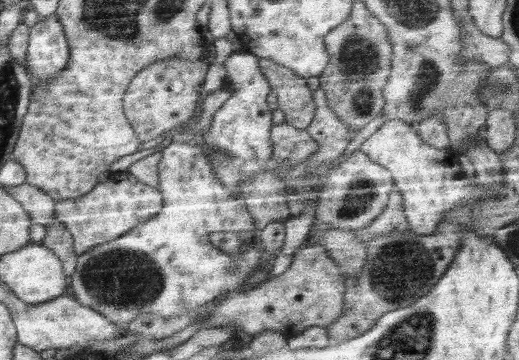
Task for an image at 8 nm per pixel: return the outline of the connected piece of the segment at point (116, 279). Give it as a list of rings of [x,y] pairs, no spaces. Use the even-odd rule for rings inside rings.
[[[171,143],[160,152],[160,155],[162,158],[158,164],[158,175],[161,178],[159,189],[163,197],[160,213],[117,239],[95,245],[88,253],[79,255],[76,271],[71,275],[73,296],[85,306],[91,306],[105,314],[111,322],[119,326],[131,323],[139,314],[151,313],[171,318],[183,312],[191,312],[215,300],[223,291],[244,286],[244,281],[250,278],[254,271],[259,271],[259,263],[268,259],[262,248],[258,251],[252,247],[257,229],[245,202],[215,176],[215,171],[202,147],[191,143]],[[217,231],[239,231],[249,235],[244,244],[243,254],[230,257],[225,251],[216,248],[210,241],[210,235],[211,232]]]

